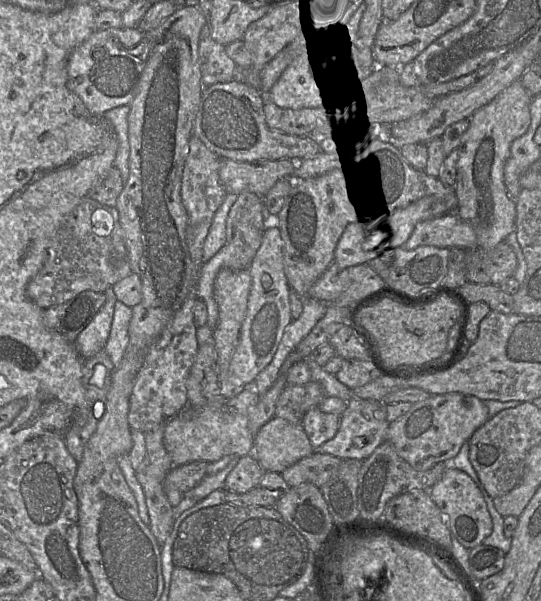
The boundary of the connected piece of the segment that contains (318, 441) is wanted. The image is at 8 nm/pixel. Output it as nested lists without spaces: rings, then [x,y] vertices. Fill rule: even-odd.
[[[319,407],[307,411],[302,419],[302,426],[314,451],[336,435],[339,424],[339,415],[325,413]]]

